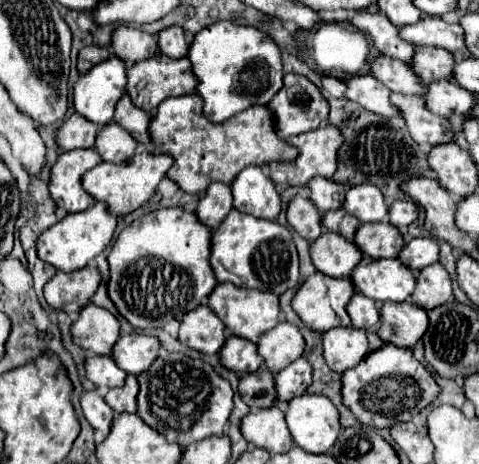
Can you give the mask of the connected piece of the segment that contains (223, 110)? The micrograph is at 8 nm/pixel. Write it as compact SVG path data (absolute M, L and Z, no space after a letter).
M217 22L211 24L209 28L203 28L201 32L195 34L189 54L187 58L193 64L193 74L197 76L197 92L203 98L203 108L205 108L205 116L211 122L223 122L227 118L231 118L233 114L241 112L243 108L255 106L255 104L263 104L267 106L269 100L273 98L273 94L277 92L277 88L281 88L283 84L283 62L281 62L281 52L277 48L277 44L261 30L257 30L255 26L241 26L235 22Z

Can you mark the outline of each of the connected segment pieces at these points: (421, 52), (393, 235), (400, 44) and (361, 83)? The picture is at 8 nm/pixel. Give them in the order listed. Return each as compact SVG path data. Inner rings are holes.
M417 48L411 66L421 80L429 84L429 80L453 80L453 64L455 58L451 52L443 48Z
M375 222L361 224L357 228L355 244L371 258L399 258L401 246L405 246L405 238L393 224Z
M357 12L357 16L353 18L353 24L361 32L371 36L375 48L381 54L393 56L403 62L411 60L415 46L409 44L407 40L401 40L399 26L395 26L383 12Z
M371 74L365 76L353 76L347 80L347 98L361 104L363 108L381 114L385 118L393 118L393 116L401 116L401 112L397 112L397 108L393 108L393 104L389 104L389 88L385 88L385 84L381 84L377 78L373 78Z

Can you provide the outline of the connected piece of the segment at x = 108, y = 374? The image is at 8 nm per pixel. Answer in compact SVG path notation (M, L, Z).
M89 356L85 360L85 368L87 368L87 378L97 386L113 388L125 384L127 372L121 372L115 360L111 360L111 356Z

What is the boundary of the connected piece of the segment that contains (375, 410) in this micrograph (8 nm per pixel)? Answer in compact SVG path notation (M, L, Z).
M383 344L379 350L367 354L357 368L343 372L343 404L363 422L375 428L391 428L399 422L409 422L413 414L429 408L437 396L439 386L431 372L413 356L409 348Z

